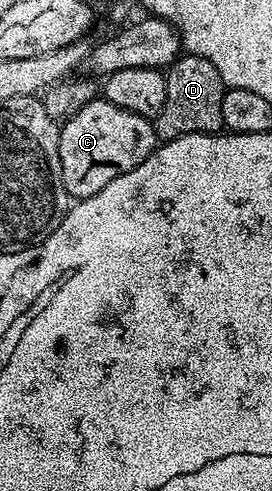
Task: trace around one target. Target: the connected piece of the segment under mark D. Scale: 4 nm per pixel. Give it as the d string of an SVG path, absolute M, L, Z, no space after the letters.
M181 53L166 70L166 104L154 119L156 136L161 143L187 134L219 134L224 130L222 96L226 87L218 68L197 54Z

